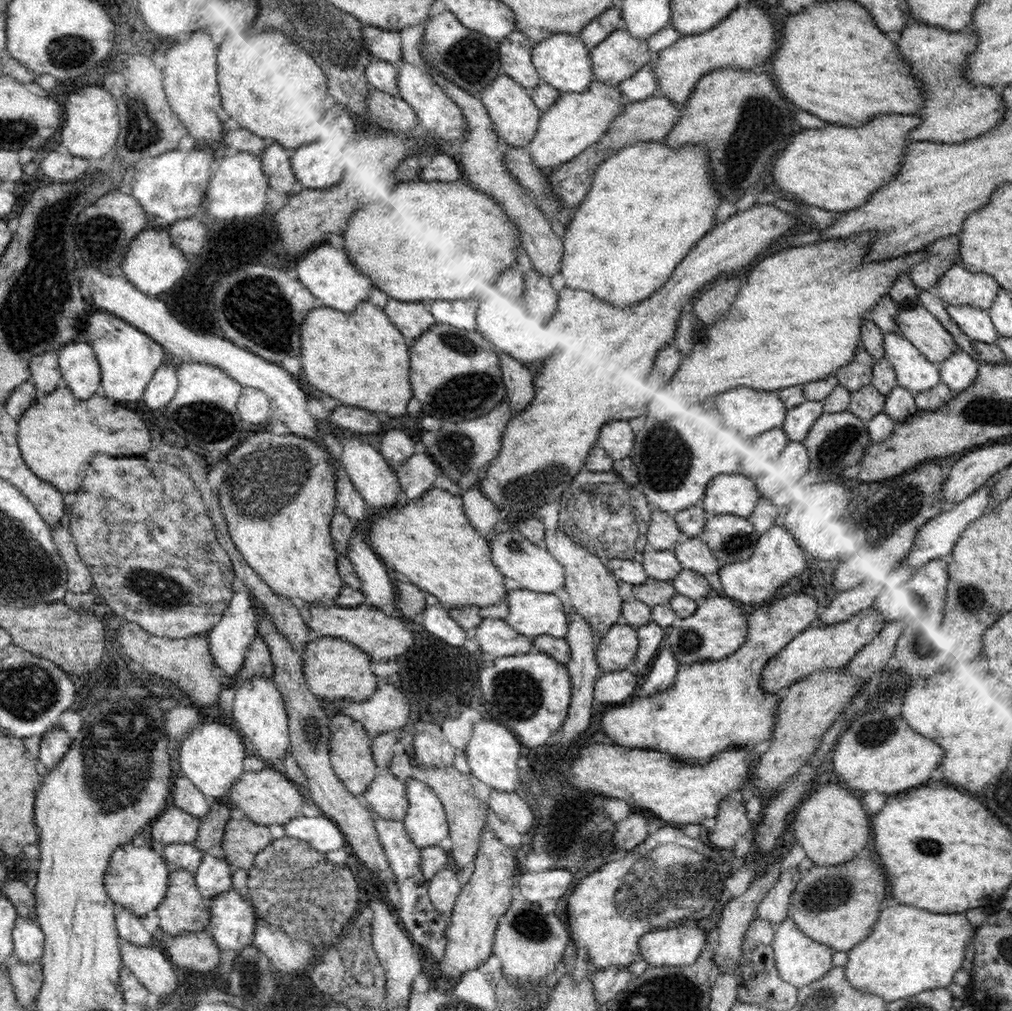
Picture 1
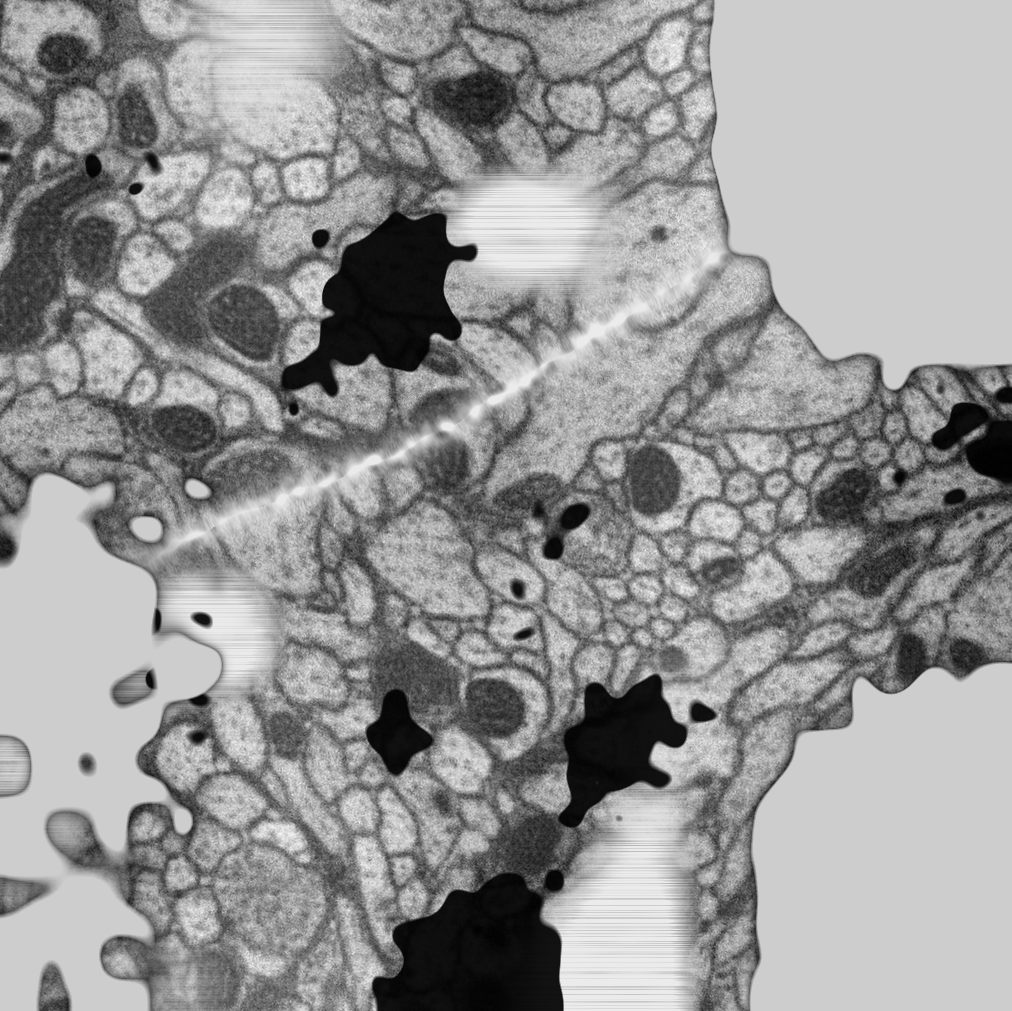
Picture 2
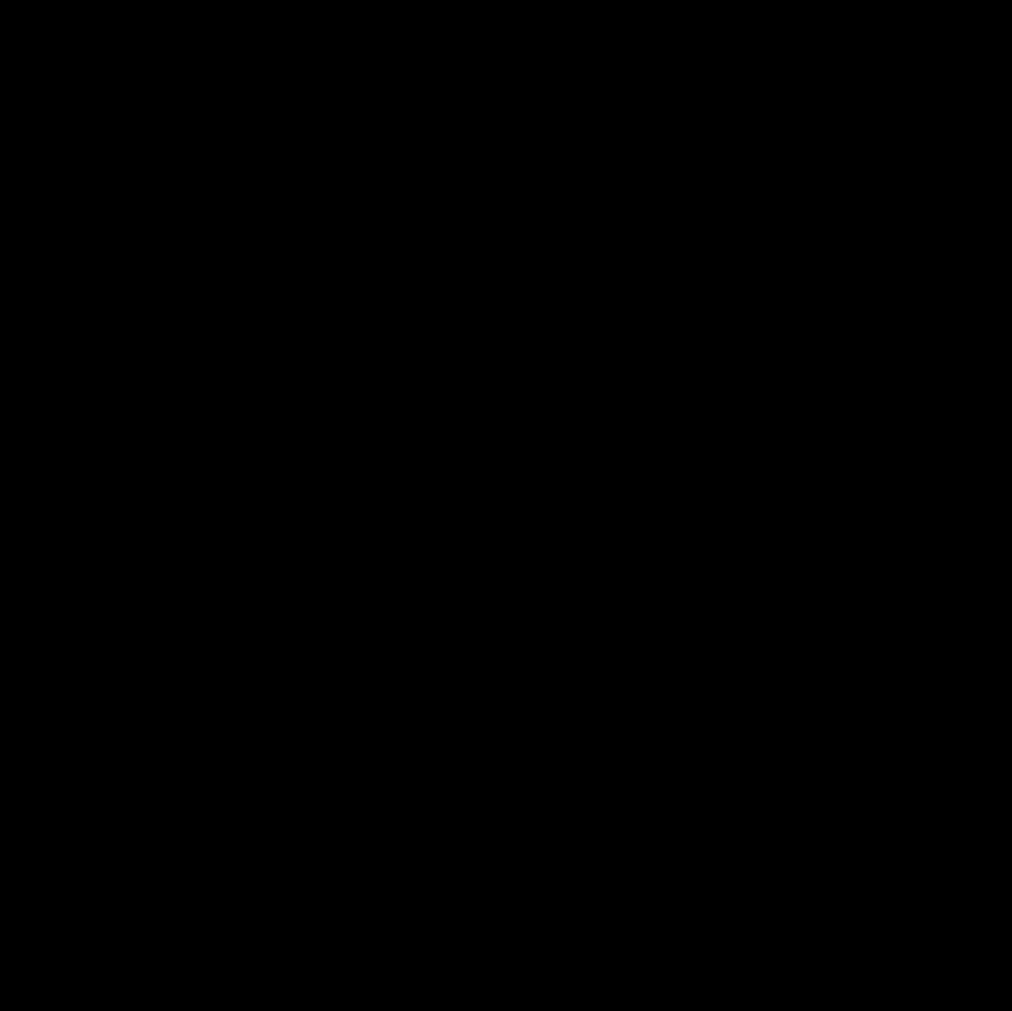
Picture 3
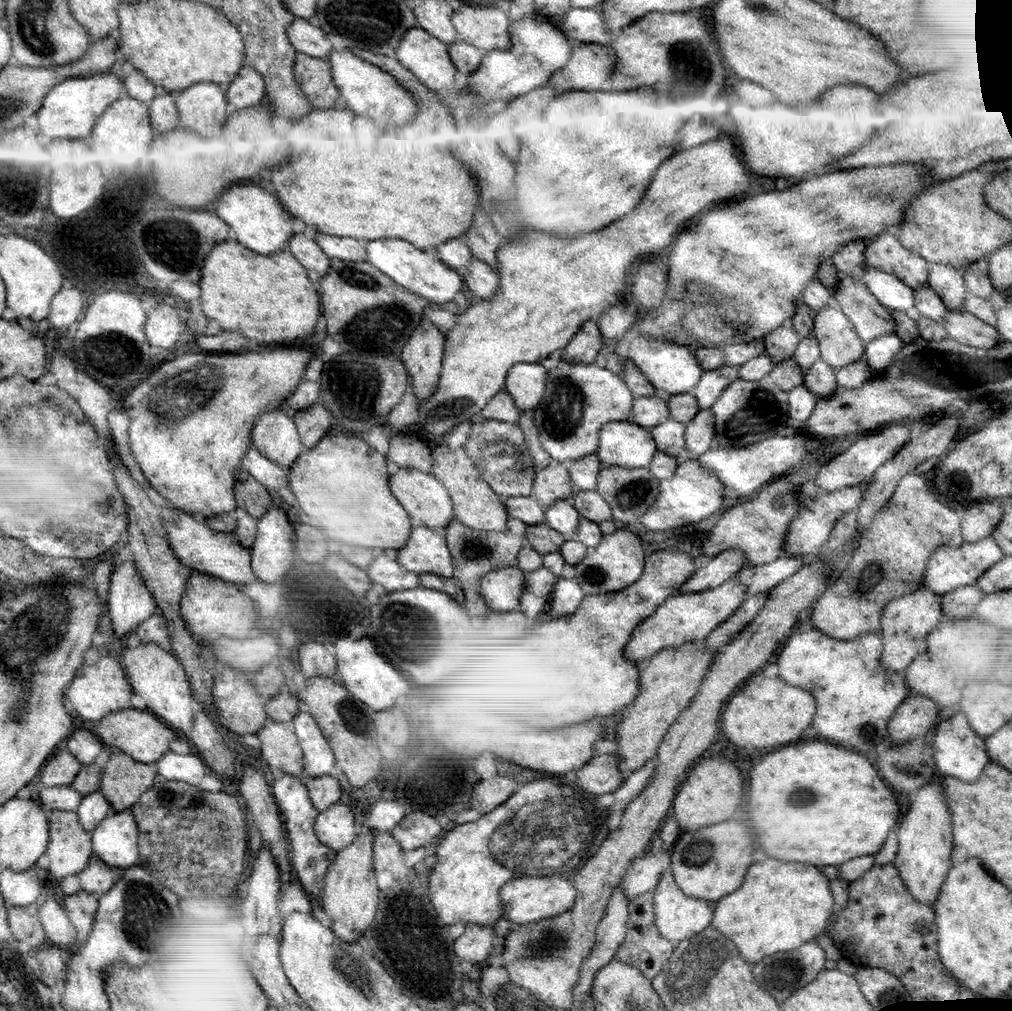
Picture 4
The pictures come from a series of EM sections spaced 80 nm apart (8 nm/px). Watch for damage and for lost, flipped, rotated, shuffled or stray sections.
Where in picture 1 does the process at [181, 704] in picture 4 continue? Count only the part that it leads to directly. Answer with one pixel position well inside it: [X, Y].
[259, 708]

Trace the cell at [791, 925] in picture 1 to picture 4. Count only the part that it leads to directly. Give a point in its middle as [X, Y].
[678, 917]

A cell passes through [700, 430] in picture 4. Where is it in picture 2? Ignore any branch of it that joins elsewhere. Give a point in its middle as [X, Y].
[793, 508]

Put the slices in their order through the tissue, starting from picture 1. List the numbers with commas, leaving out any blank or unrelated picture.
1, 2, 4

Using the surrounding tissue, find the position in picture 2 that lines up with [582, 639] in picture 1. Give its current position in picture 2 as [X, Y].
[563, 655]

